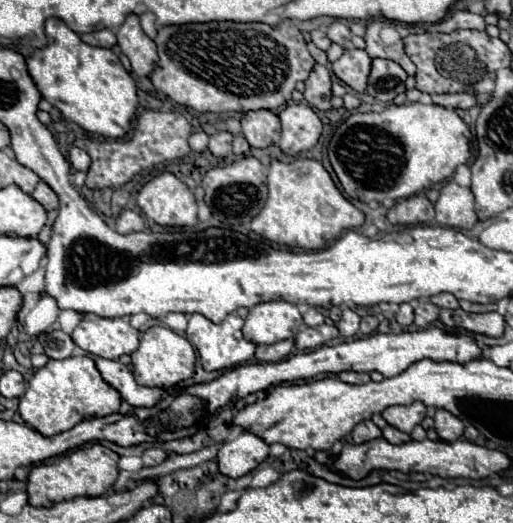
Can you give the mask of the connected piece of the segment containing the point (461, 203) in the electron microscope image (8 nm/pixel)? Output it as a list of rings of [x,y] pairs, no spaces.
[[[453,180],[443,184],[441,196],[435,202],[435,212],[437,212],[435,214],[437,224],[459,230],[471,230],[477,222],[471,188],[459,186]]]

